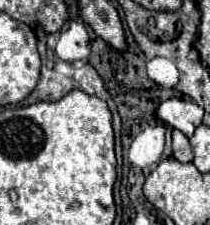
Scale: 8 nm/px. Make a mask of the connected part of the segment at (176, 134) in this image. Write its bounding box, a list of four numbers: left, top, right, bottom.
[173,129,193,163]

